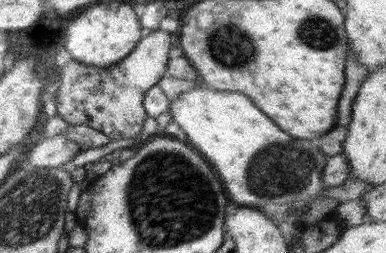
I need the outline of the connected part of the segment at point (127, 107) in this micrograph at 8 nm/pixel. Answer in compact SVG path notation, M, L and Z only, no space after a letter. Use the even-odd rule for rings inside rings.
M157 29L142 38L135 49L123 60L110 64L108 67L91 66L72 58L62 67L60 85L56 90L57 115L71 126L86 124L103 132L112 140L137 136L143 131L143 123L147 118L143 107L145 93L167 74L169 52L175 45L175 36L167 31Z

